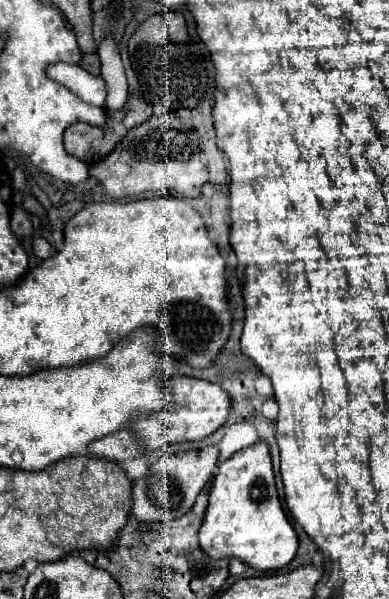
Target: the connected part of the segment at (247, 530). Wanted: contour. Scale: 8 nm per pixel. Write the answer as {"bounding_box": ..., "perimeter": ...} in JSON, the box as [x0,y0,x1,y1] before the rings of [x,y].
{"bounding_box":[199,442,297,570],"perimeter":[[[265,442],[239,450],[219,464],[209,492],[205,520],[199,530],[199,542],[207,556],[237,558],[255,570],[279,570],[293,560],[297,534],[279,504],[271,456]]]}

